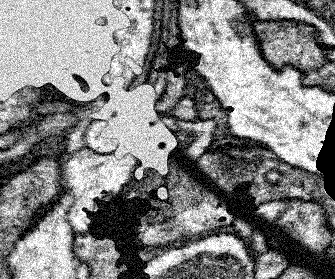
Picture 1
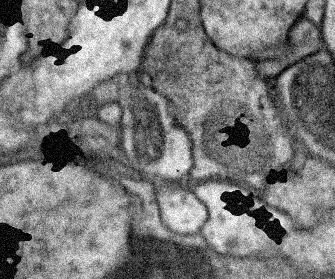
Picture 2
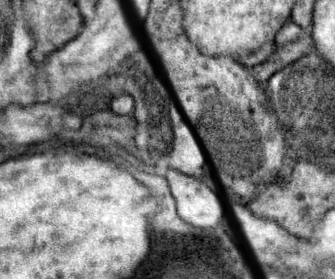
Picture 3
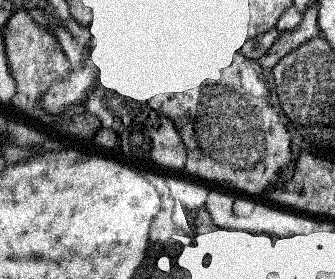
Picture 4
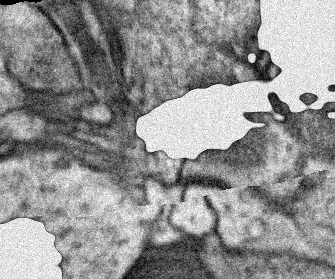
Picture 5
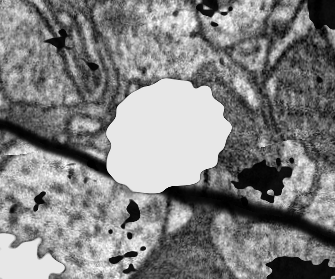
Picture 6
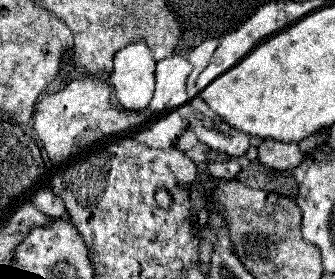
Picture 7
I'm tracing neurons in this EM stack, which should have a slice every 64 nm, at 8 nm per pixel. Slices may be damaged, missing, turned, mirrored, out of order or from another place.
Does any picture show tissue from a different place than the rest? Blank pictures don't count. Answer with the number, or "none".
none

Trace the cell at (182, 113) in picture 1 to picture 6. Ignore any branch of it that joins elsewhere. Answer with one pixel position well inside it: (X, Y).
(79, 125)

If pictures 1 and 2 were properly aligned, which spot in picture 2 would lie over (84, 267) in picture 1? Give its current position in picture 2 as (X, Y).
(318, 213)

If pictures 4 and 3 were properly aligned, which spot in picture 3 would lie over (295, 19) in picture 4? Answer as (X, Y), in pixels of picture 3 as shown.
(292, 30)

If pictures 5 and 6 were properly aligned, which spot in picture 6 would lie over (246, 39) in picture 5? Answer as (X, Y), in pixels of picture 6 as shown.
(248, 50)

